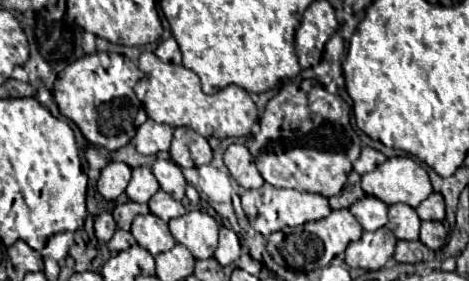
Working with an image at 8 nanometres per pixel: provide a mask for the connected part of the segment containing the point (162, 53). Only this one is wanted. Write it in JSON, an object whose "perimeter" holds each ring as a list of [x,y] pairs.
{"perimeter":[[[169,37],[167,41],[161,41],[155,55],[165,63],[173,63],[173,65],[181,63],[181,51],[179,51],[179,45],[173,37]]]}

